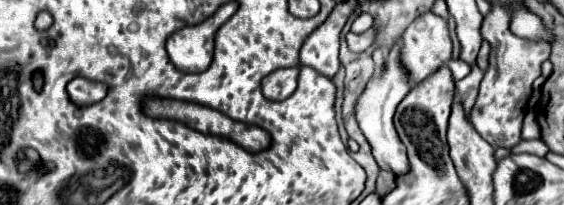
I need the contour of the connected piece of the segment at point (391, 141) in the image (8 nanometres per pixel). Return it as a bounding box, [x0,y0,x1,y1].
[356,46,410,174]

